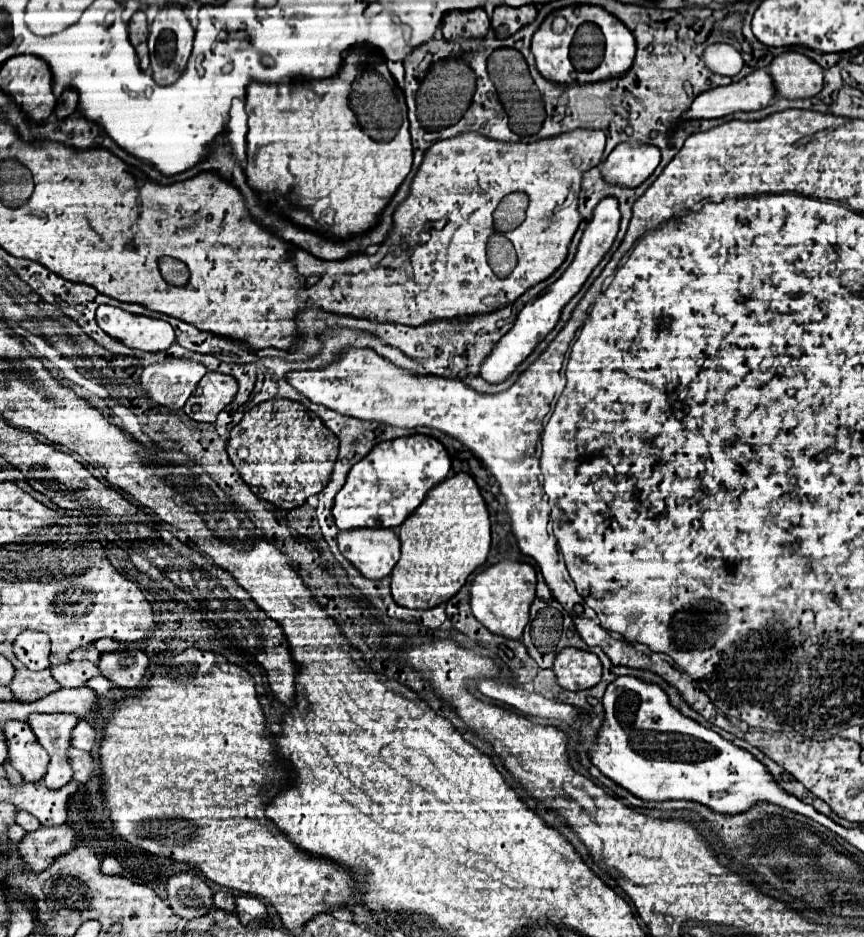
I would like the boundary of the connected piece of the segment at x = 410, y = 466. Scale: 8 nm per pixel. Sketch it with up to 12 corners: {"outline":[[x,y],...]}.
{"outline":[[431,436],[377,444],[335,496],[339,530],[397,528],[443,482]]}

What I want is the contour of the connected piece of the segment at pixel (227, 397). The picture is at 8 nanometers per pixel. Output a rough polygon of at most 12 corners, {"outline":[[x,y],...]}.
{"outline":[[207,372],[183,412],[215,422],[235,398],[235,378]]}

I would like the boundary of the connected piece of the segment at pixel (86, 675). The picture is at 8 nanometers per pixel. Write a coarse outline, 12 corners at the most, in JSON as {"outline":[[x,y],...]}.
{"outline":[[89,660],[51,666],[63,688],[83,686],[99,668]]}

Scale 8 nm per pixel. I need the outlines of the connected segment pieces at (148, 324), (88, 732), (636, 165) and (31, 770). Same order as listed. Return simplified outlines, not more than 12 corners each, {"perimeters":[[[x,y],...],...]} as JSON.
{"perimeters":[[[97,308],[107,336],[143,352],[175,342],[169,322]],[[79,720],[71,746],[89,752],[95,742],[93,726]],[[619,144],[601,166],[607,184],[637,188],[655,172],[659,148]],[[7,722],[13,768],[39,782],[49,756],[27,722]]]}

